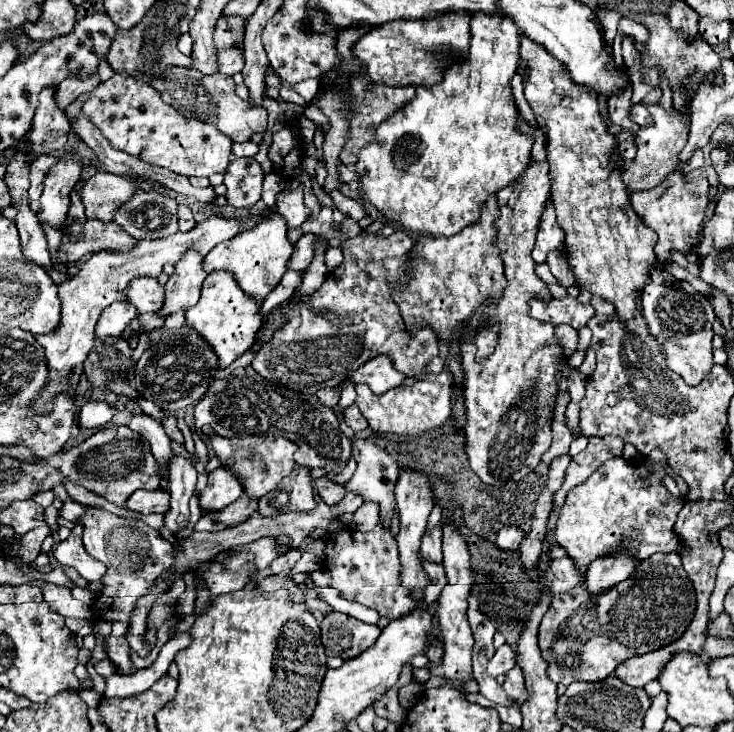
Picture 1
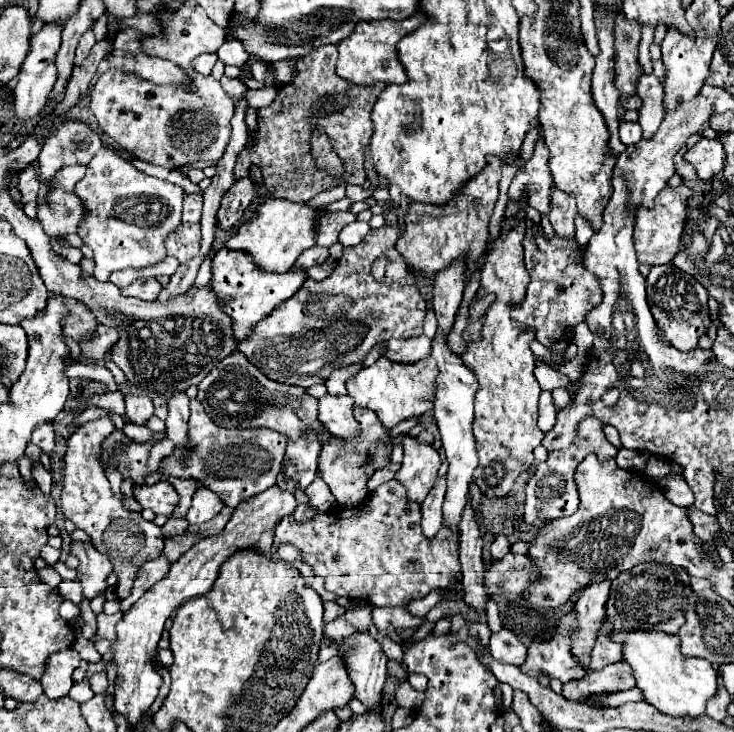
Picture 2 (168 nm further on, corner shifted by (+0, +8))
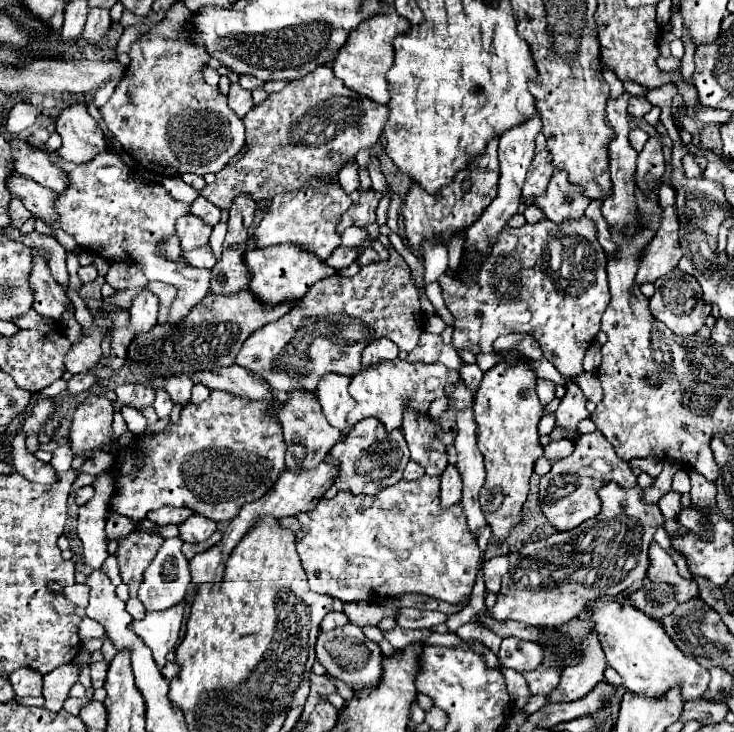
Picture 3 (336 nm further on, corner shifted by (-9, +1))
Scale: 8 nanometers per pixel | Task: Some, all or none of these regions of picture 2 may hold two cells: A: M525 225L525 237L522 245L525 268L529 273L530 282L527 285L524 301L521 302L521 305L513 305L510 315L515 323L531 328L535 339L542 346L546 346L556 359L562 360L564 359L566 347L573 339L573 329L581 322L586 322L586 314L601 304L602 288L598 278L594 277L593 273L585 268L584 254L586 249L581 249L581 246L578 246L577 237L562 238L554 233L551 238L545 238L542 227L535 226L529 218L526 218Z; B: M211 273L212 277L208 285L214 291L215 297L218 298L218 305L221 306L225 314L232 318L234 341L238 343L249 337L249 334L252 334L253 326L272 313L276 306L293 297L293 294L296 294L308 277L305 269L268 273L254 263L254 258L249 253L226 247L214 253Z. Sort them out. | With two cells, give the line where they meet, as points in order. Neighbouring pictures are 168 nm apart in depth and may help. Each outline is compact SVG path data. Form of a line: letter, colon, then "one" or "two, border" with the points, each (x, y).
A: one
B: one

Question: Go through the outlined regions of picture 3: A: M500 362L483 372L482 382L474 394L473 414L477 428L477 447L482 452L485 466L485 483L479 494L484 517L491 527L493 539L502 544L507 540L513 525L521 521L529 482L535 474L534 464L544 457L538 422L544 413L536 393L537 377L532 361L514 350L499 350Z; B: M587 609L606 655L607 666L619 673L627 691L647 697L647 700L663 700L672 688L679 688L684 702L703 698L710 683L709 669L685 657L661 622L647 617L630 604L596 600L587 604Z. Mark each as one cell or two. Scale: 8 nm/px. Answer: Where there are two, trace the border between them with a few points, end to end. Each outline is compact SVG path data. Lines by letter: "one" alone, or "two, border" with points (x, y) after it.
A: one
B: one

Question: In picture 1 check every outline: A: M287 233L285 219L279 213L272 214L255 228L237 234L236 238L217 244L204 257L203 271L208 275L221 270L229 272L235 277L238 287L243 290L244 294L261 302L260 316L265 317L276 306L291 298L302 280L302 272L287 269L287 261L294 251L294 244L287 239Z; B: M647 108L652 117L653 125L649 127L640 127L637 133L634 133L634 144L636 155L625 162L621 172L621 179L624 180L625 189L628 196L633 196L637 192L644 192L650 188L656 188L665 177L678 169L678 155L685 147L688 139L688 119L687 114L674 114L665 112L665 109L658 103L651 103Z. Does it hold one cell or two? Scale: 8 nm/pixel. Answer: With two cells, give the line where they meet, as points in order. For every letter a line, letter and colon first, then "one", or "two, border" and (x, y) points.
A: two, border (287, 269), (278, 281), (278, 284), (260, 301)
B: one

